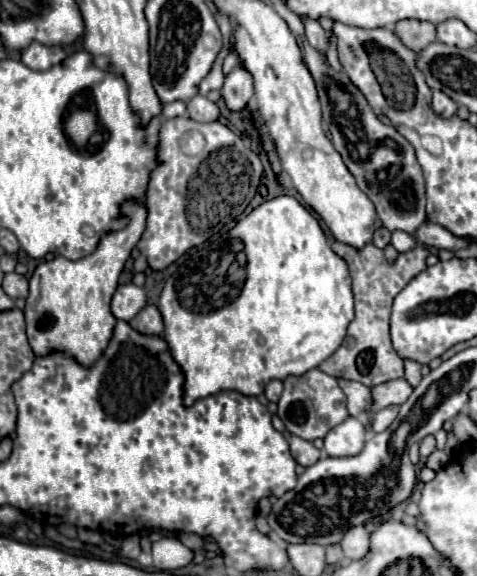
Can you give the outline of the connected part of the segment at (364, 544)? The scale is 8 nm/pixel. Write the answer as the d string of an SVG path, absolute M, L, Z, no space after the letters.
M353 526L341 540L341 548L349 560L361 560L369 552L369 532L363 526Z

